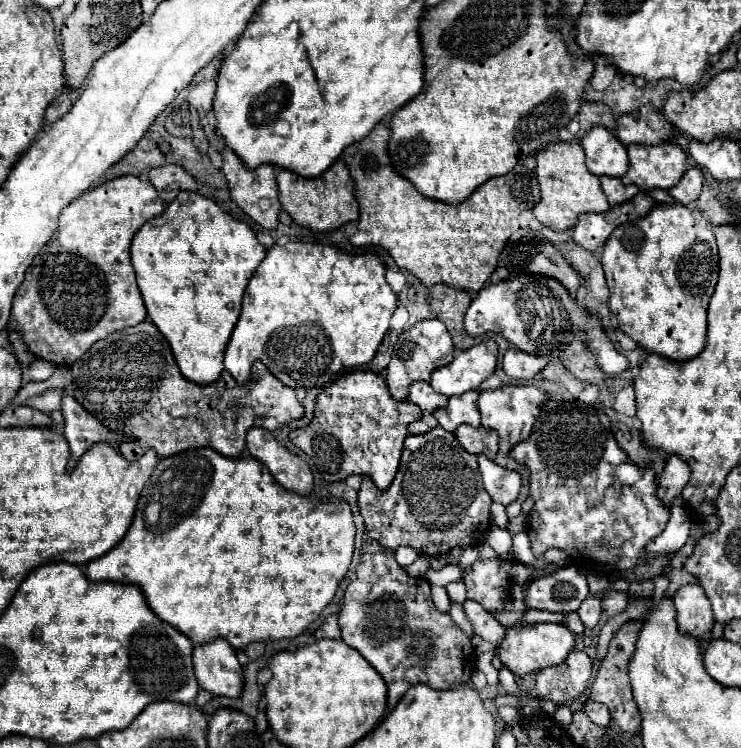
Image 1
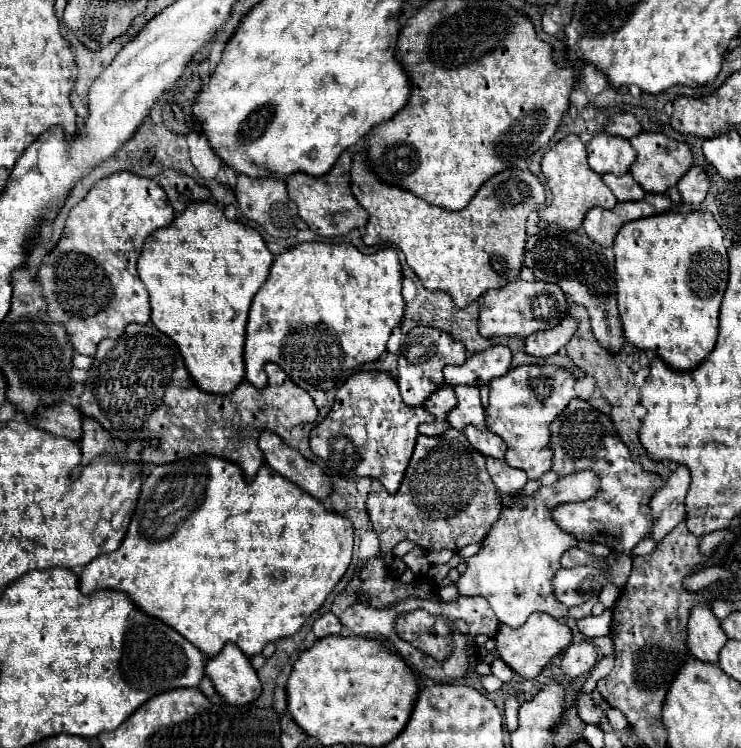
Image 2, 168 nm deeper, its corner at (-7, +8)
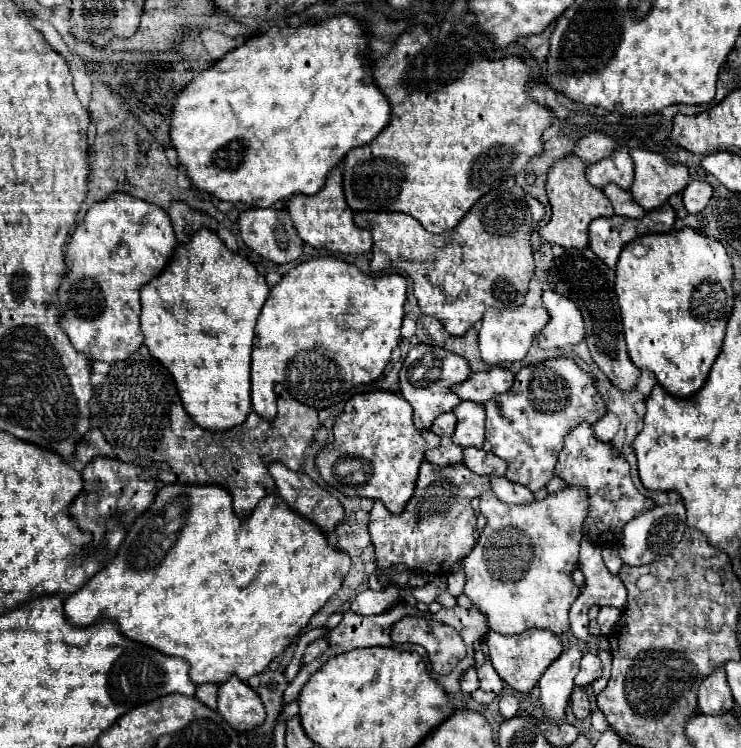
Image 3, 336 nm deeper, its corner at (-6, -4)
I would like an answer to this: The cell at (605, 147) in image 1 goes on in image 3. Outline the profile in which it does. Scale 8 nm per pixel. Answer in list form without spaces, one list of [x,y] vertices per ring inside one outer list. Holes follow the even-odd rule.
[[[618,148],[614,154],[598,160],[598,164],[588,164],[586,178],[592,186],[602,188],[610,182],[628,190],[634,180],[634,164],[630,160],[628,148]]]

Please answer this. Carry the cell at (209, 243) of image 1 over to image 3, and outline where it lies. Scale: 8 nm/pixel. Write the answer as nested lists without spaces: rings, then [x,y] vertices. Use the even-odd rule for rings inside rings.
[[[198,230],[186,244],[178,246],[174,250],[174,254],[170,256],[170,262],[166,264],[166,268],[158,276],[154,276],[148,284],[144,284],[140,290],[140,294],[142,294],[140,324],[142,324],[142,332],[144,332],[144,344],[148,346],[150,354],[156,360],[160,360],[162,366],[166,366],[170,370],[170,374],[174,376],[182,404],[184,404],[186,412],[190,414],[190,418],[206,430],[228,430],[230,426],[238,426],[244,422],[244,418],[252,410],[252,404],[250,404],[250,354],[252,354],[252,340],[254,340],[254,324],[256,324],[256,318],[260,314],[260,308],[264,306],[264,302],[268,298],[268,292],[270,292],[270,286],[266,284],[266,278],[258,274],[256,266],[246,256],[242,256],[240,252],[228,250],[226,244],[212,230]]]

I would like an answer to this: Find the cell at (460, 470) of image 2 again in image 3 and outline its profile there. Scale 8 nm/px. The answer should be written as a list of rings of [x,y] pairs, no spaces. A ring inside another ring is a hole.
[[[424,460],[414,494],[404,512],[392,514],[380,500],[374,500],[368,532],[376,548],[378,566],[406,564],[410,570],[422,570],[438,576],[450,574],[476,544],[476,512],[472,510],[470,500],[482,496],[486,490],[490,490],[490,478],[470,472],[462,462],[438,466]]]

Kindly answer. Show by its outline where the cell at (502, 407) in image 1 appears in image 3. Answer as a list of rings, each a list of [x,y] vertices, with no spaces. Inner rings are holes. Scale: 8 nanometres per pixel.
[[[560,356],[560,358],[544,360],[544,362],[538,362],[532,366],[524,366],[516,374],[516,380],[514,380],[510,392],[494,396],[492,400],[488,400],[484,404],[484,408],[486,408],[486,440],[492,444],[492,452],[508,462],[506,478],[510,482],[530,488],[532,492],[544,488],[554,476],[552,470],[556,464],[556,456],[562,450],[564,436],[582,422],[590,422],[590,424],[598,422],[606,414],[604,404],[602,404],[602,412],[600,412],[600,402],[602,400],[600,400],[598,390],[594,388],[592,378],[584,370],[580,370],[576,366],[576,362],[570,358]]]

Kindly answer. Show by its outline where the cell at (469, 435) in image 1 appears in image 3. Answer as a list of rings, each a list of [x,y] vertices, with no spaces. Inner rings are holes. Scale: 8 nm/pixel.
[[[464,448],[464,464],[474,474],[486,474],[486,476],[504,476],[506,462],[498,458],[492,452],[486,452],[482,448]]]

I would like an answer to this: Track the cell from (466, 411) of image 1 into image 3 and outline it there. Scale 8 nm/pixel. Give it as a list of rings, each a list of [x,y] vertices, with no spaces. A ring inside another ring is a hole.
[[[460,402],[458,408],[454,408],[454,414],[458,418],[452,442],[466,448],[476,446],[482,448],[484,442],[484,406],[476,402]]]

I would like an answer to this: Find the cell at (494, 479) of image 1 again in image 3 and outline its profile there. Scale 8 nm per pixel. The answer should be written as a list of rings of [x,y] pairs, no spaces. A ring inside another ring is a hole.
[[[490,478],[492,482],[492,492],[506,504],[528,504],[534,500],[532,492],[524,486],[518,486],[506,478]]]

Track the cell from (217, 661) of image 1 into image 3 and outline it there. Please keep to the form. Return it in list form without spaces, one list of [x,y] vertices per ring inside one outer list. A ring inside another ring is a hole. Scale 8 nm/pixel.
[[[230,676],[224,684],[218,686],[218,712],[236,730],[252,730],[254,726],[262,724],[266,718],[266,710],[260,696],[250,684],[240,682],[238,676]]]

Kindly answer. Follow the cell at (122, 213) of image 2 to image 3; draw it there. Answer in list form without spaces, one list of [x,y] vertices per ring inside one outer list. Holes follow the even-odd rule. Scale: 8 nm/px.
[[[118,192],[118,196],[110,196],[110,200],[90,206],[84,220],[70,236],[66,246],[66,272],[62,274],[62,282],[56,290],[56,306],[62,310],[60,328],[70,336],[72,346],[78,352],[86,354],[90,360],[112,364],[116,360],[126,360],[128,354],[142,346],[140,288],[150,282],[156,272],[162,272],[176,246],[178,240],[174,236],[170,218],[156,204]]]

